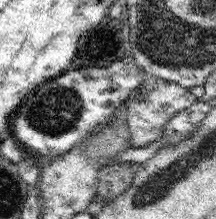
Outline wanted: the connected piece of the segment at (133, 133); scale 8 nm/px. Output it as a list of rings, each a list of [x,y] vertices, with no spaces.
[[[146,77],[139,87],[143,89],[144,94],[139,94],[135,98],[127,98],[123,102],[123,105],[127,107],[127,129],[129,129],[129,137],[131,137],[131,146],[135,148],[143,148],[143,146],[159,140],[173,115],[189,108],[198,99],[189,89],[161,78]]]

